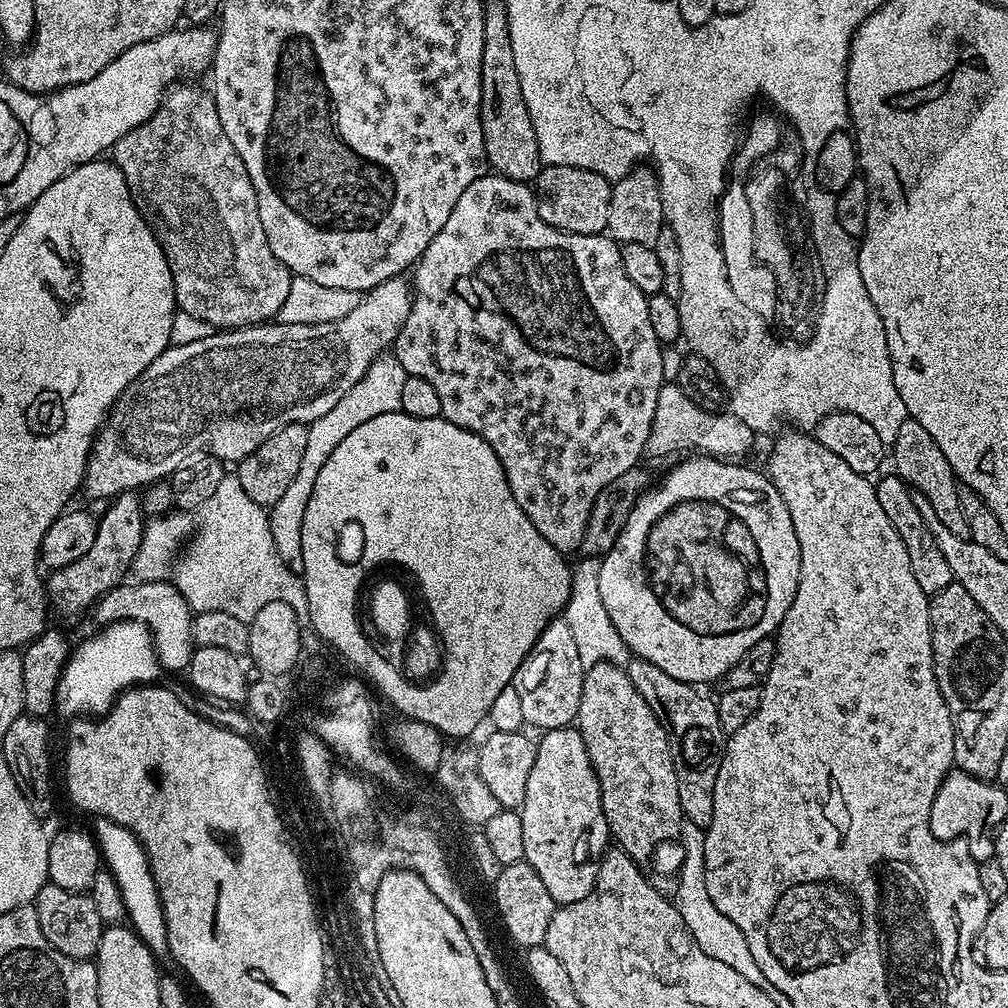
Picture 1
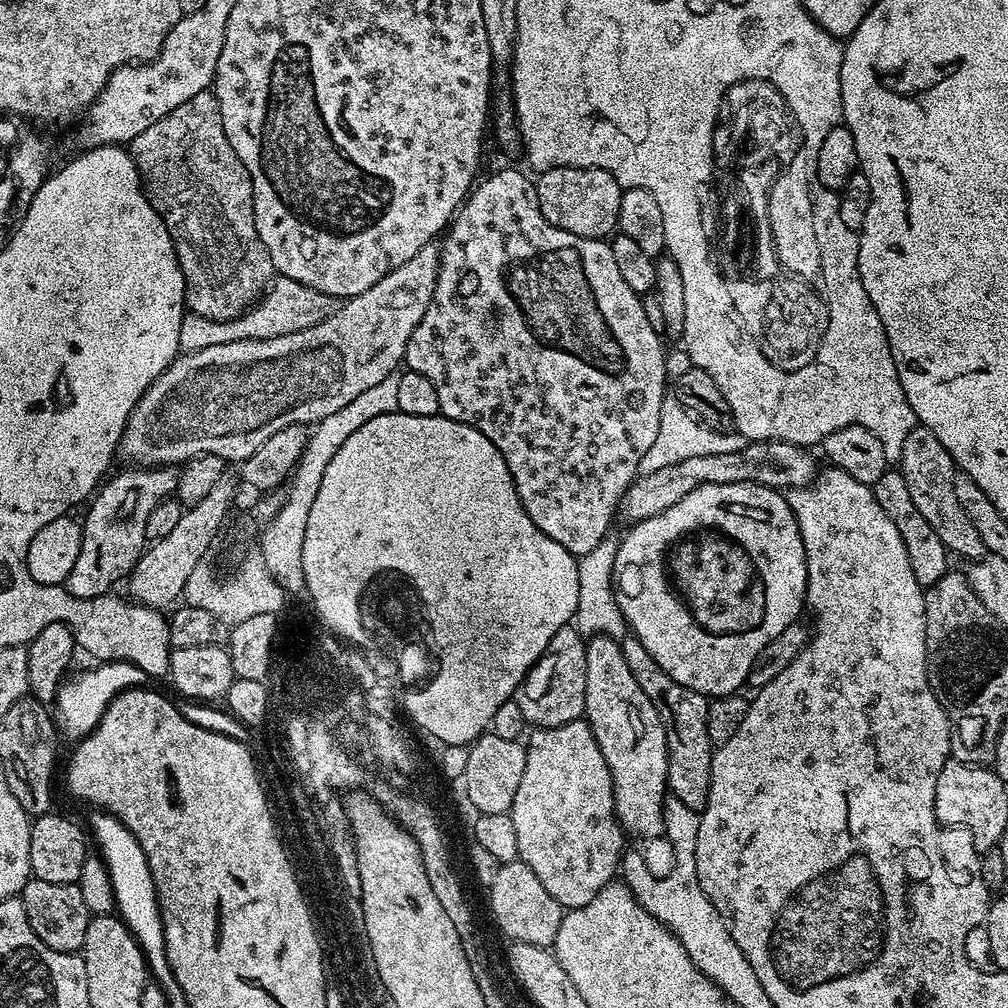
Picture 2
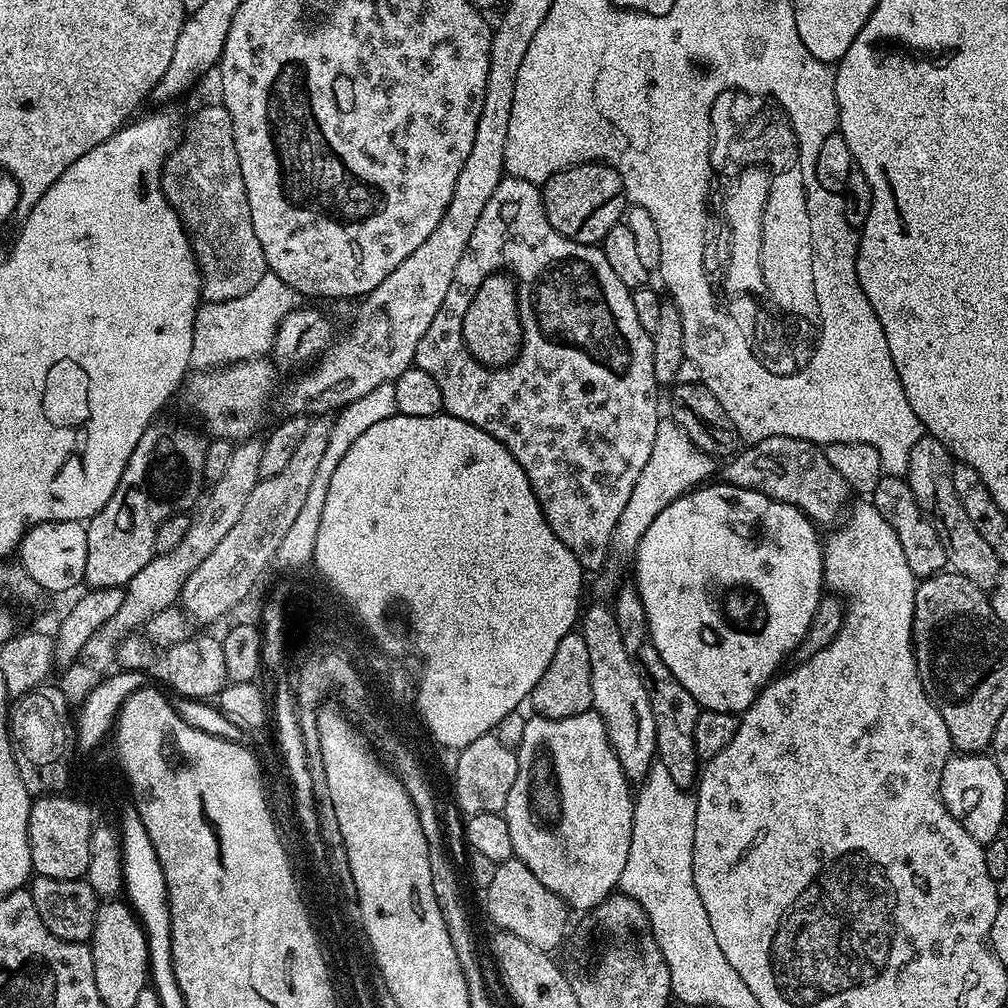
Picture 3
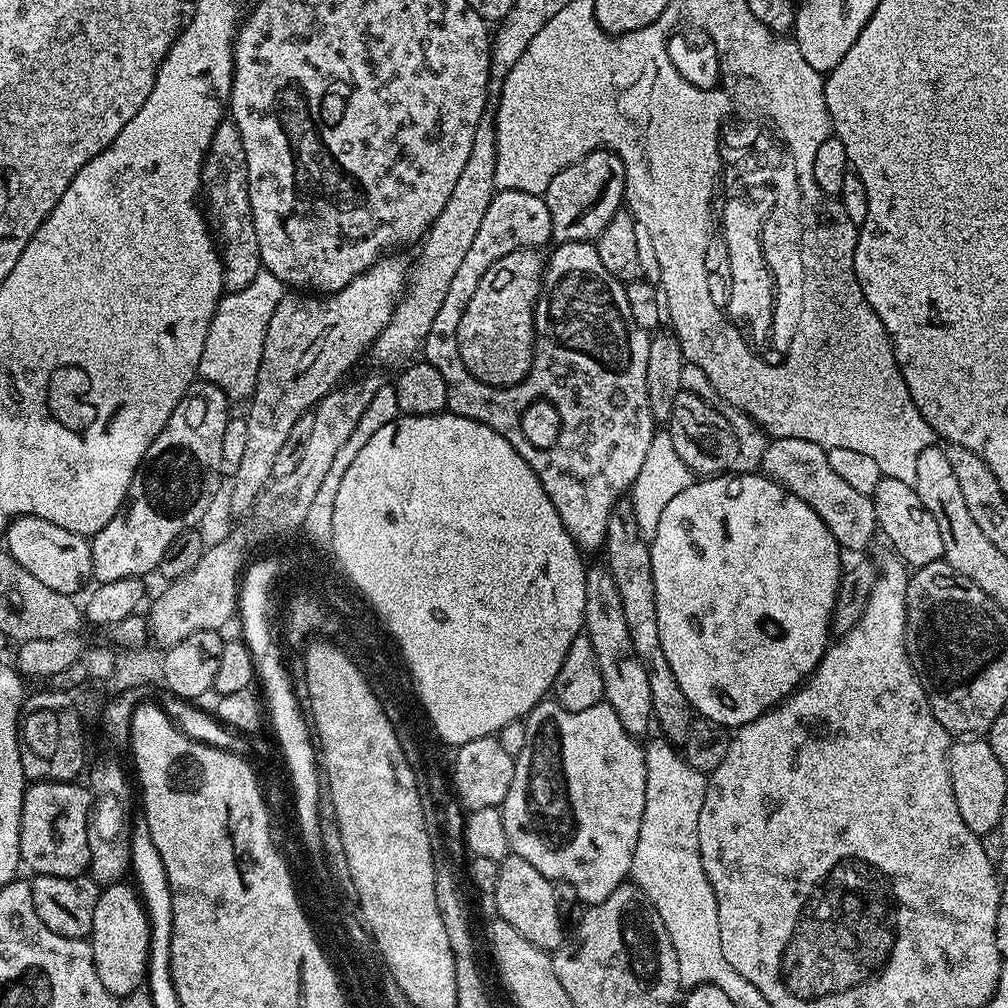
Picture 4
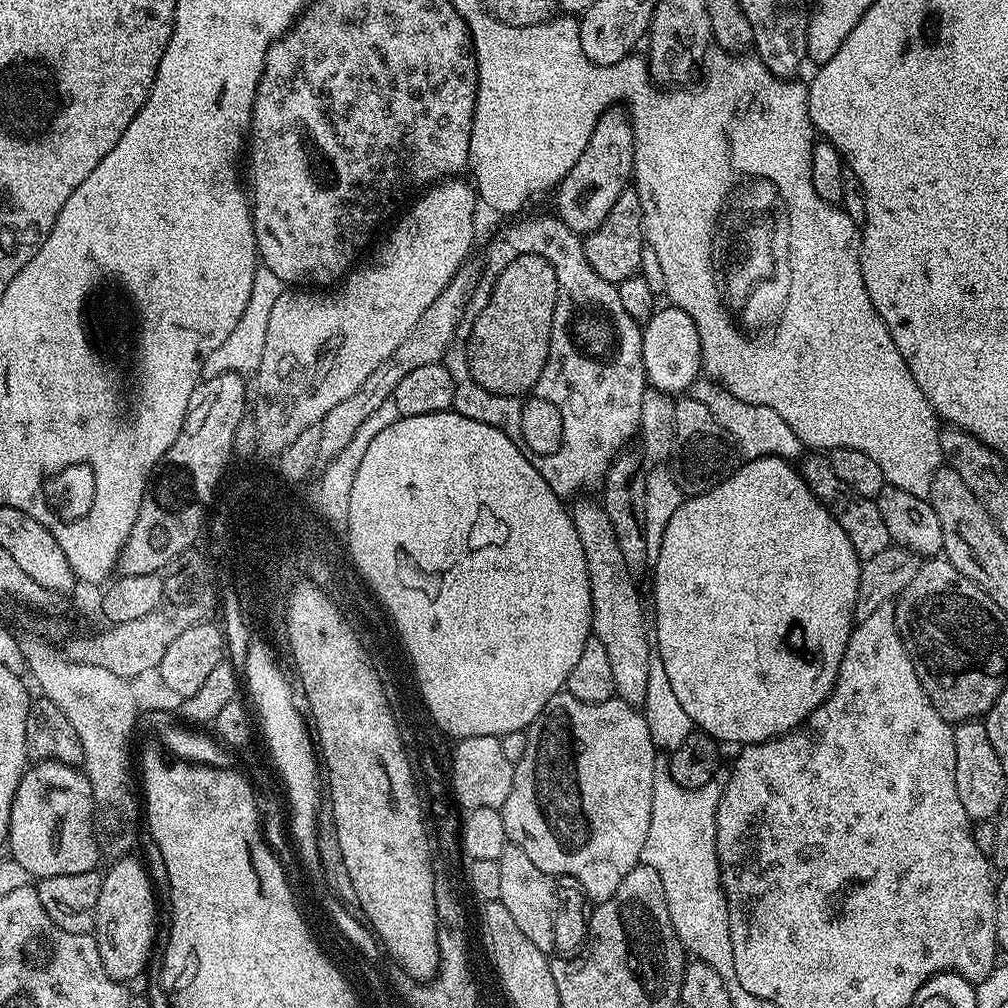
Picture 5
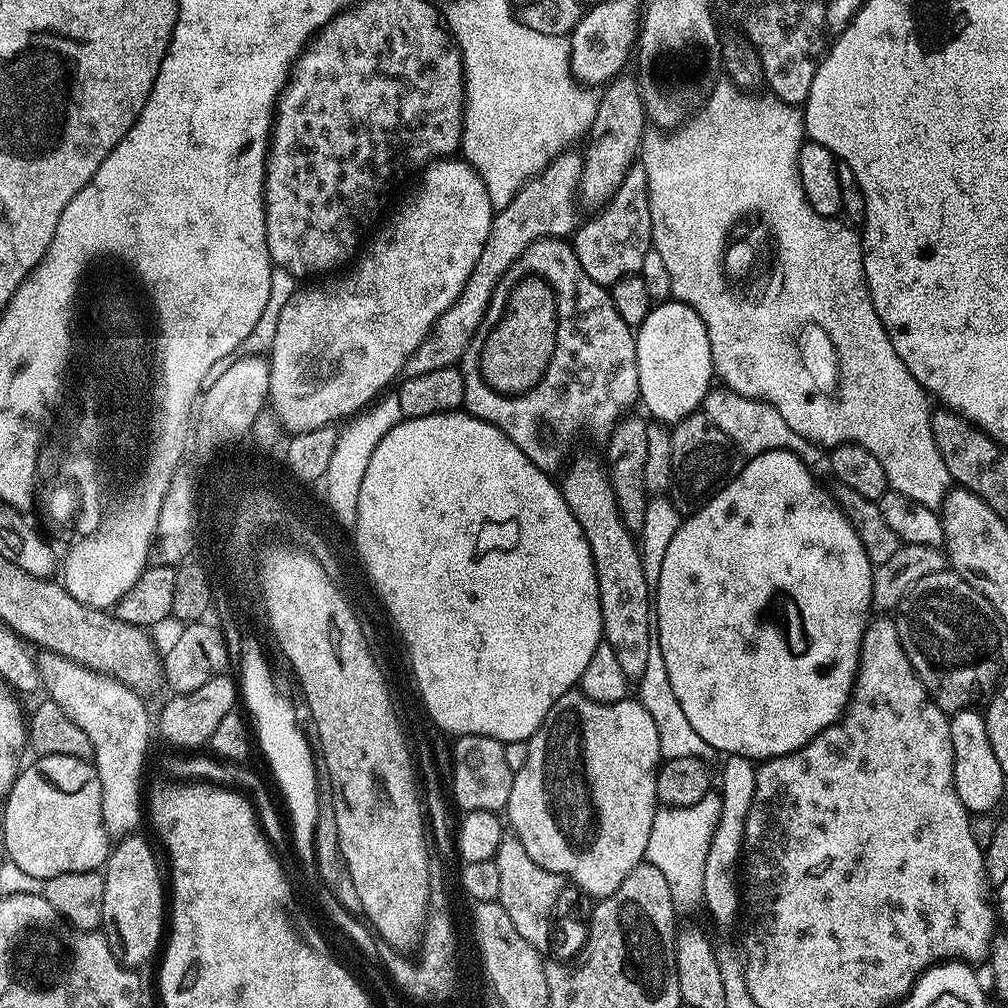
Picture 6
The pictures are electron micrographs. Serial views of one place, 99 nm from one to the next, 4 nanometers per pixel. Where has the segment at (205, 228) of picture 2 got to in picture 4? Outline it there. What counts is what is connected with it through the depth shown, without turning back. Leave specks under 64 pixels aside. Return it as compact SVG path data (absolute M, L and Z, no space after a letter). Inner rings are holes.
M231 118L221 119L213 131L208 151L204 154L204 163L200 170L202 200L208 203L206 220L210 225L210 235L218 249L220 263L224 269L224 288L228 292L240 292L262 271L260 251L258 250L258 234L254 230L252 211L250 210L250 194L248 193L248 167L246 154L242 150L242 134L238 134L238 126Z

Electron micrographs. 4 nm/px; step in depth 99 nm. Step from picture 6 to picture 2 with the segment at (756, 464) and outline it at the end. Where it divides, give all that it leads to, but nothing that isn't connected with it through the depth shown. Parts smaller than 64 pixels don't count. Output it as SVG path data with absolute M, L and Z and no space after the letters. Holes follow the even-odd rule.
M707 484L701 488L690 490L682 502L674 502L664 512L648 517L639 524L633 524L627 529L628 537L619 541L617 558L614 560L612 579L616 595L617 606L630 629L631 635L637 636L650 650L654 662L674 678L682 686L700 692L709 698L730 696L741 691L748 682L748 675L758 658L758 654L782 630L801 619L800 611L806 608L808 595L808 559L804 553L802 534L798 530L796 515L793 514L787 499L777 489L767 488L761 484Z

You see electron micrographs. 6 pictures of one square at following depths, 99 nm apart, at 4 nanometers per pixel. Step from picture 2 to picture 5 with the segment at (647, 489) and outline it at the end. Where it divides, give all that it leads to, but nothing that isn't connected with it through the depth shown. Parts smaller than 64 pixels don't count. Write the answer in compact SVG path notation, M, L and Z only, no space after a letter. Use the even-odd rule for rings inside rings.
M808 454L799 461L798 471L804 481L810 486L812 493L817 496L818 502L830 510L830 514L846 530L846 538L850 538L850 546L854 546L856 555L861 561L874 558L882 554L891 544L890 530L886 530L886 522L882 522L882 514L878 510L875 499L858 494L858 490L850 490L838 474L834 474L831 459L824 454Z

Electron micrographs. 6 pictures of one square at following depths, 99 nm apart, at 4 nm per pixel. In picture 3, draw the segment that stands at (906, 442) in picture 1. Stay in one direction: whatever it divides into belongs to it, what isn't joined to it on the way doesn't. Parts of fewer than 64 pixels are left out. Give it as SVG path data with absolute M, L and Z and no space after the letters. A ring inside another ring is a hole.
M921 434L914 448L910 450L907 482L910 490L914 490L914 498L923 510L924 516L938 530L938 538L942 538L942 546L946 550L947 567L953 572L970 578L978 587L988 590L993 587L1002 567L998 554L978 534L974 522L962 510L962 502L958 502L958 494L954 494L954 474L952 453L932 436Z

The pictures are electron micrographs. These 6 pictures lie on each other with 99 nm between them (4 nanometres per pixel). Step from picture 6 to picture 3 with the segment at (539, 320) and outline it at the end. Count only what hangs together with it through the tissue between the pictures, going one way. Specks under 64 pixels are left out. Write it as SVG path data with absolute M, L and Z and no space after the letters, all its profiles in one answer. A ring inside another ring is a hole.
M493 273L483 280L475 292L466 317L463 318L463 338L467 348L480 364L488 367L503 367L512 362L520 350L523 332L517 306L516 282L503 273Z

